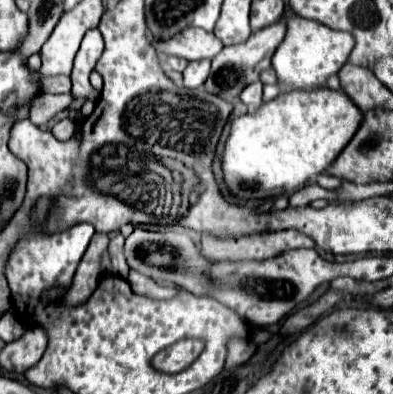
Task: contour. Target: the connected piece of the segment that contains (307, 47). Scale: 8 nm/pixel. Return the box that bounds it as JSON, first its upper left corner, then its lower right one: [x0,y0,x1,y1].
[272,17,354,89]

